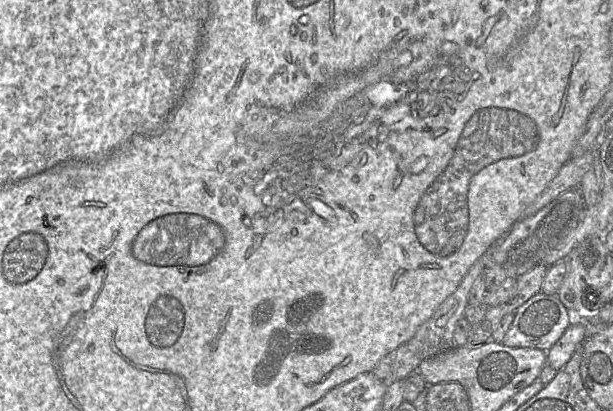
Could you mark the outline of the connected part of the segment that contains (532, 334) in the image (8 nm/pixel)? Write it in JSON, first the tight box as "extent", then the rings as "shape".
{"extent":[501,291,582,352],"shape":[[[541,291],[518,307],[514,314],[514,320],[501,343],[508,347],[538,348],[546,352],[557,342],[571,323],[582,322],[575,321],[574,318],[570,317],[570,311],[568,311],[568,309],[563,305],[557,294],[547,295]]]}

